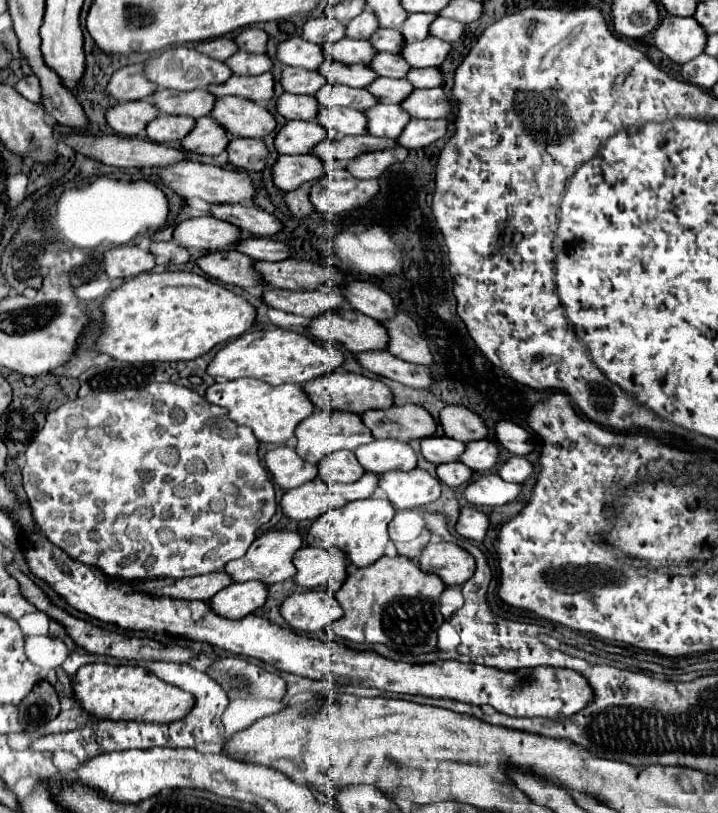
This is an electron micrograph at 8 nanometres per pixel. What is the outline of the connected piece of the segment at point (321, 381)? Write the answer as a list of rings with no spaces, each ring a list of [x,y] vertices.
[[[332,372],[332,374],[324,374],[320,378],[306,382],[302,388],[314,404],[328,404],[332,410],[346,410],[346,412],[354,412],[354,414],[362,414],[364,410],[372,410],[372,408],[388,408],[394,404],[392,392],[384,382],[366,378],[362,374]]]

